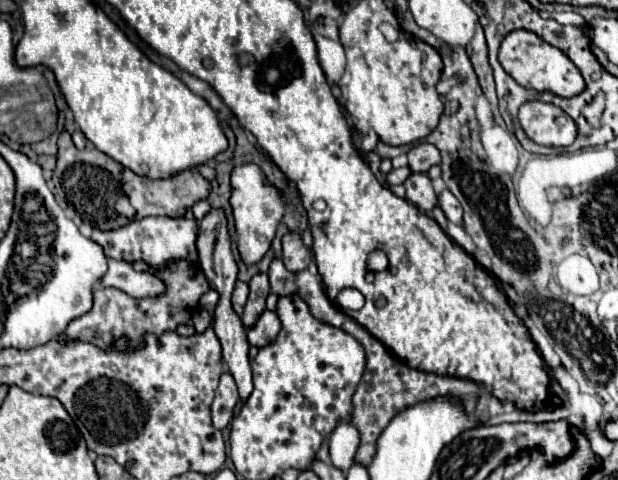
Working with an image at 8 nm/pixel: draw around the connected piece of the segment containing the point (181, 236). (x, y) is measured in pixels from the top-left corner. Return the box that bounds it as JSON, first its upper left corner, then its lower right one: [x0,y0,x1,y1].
[91,218,199,268]

